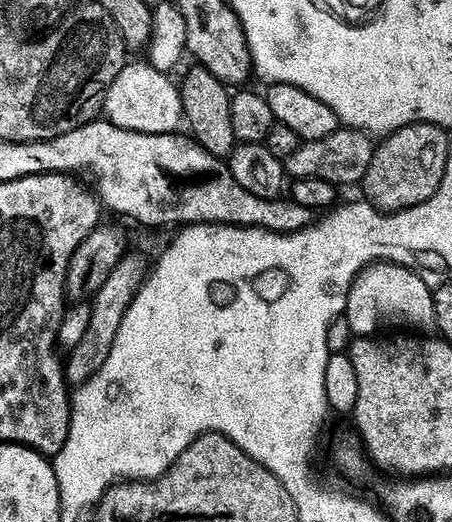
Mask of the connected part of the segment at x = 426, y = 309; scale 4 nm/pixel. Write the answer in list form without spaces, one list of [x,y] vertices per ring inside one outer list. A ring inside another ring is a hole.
[[[373,263],[361,269],[349,287],[349,298],[345,304],[344,320],[349,320],[349,329],[357,337],[372,337],[382,331],[429,331],[435,326],[435,303],[433,289],[424,281],[420,272],[404,265]]]

